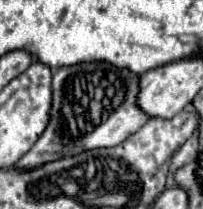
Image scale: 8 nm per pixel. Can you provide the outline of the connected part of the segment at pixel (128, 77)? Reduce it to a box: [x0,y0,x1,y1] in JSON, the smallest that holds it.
[16,61,150,167]

